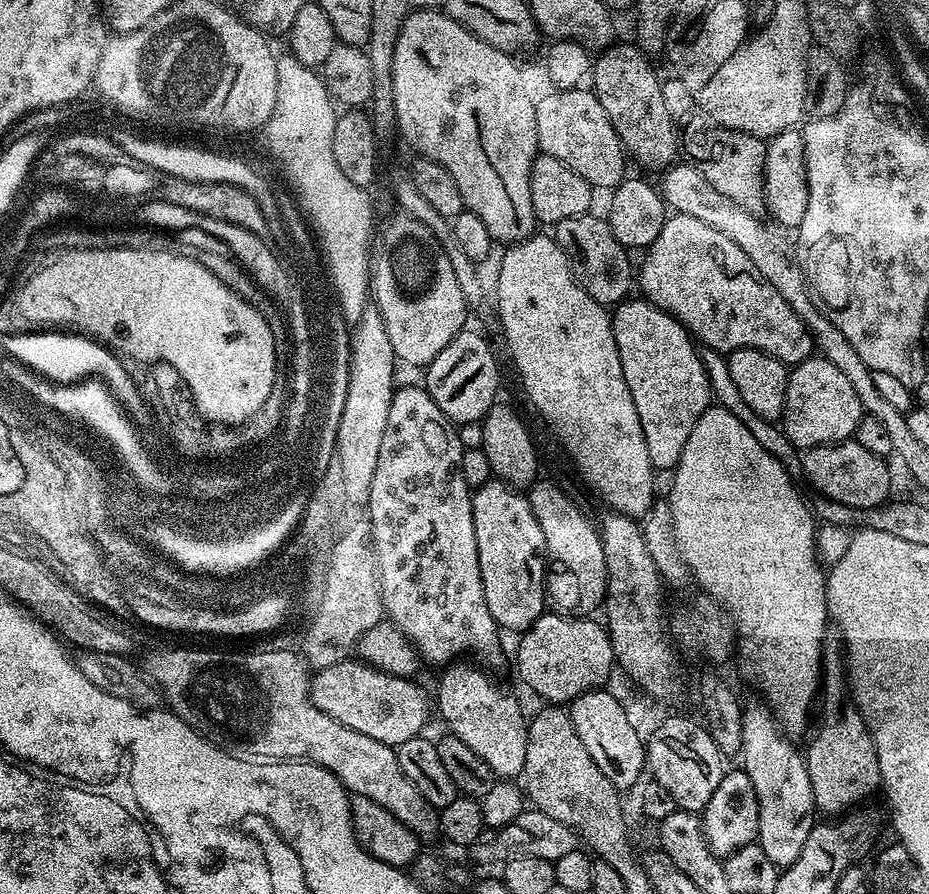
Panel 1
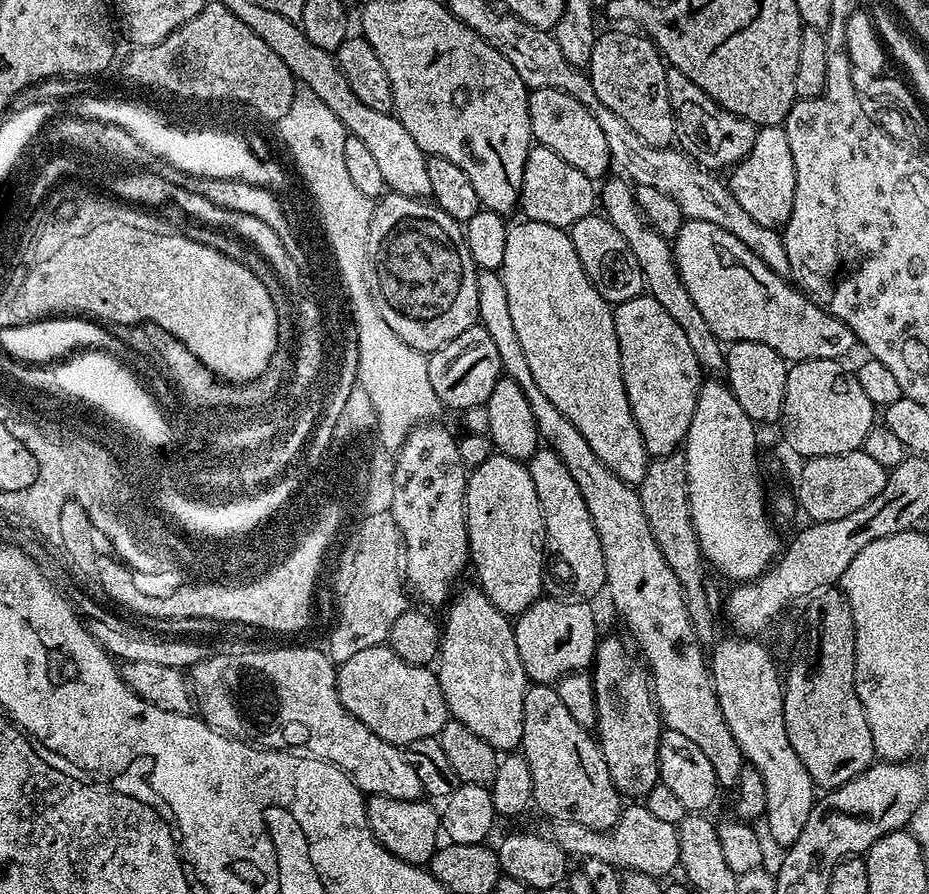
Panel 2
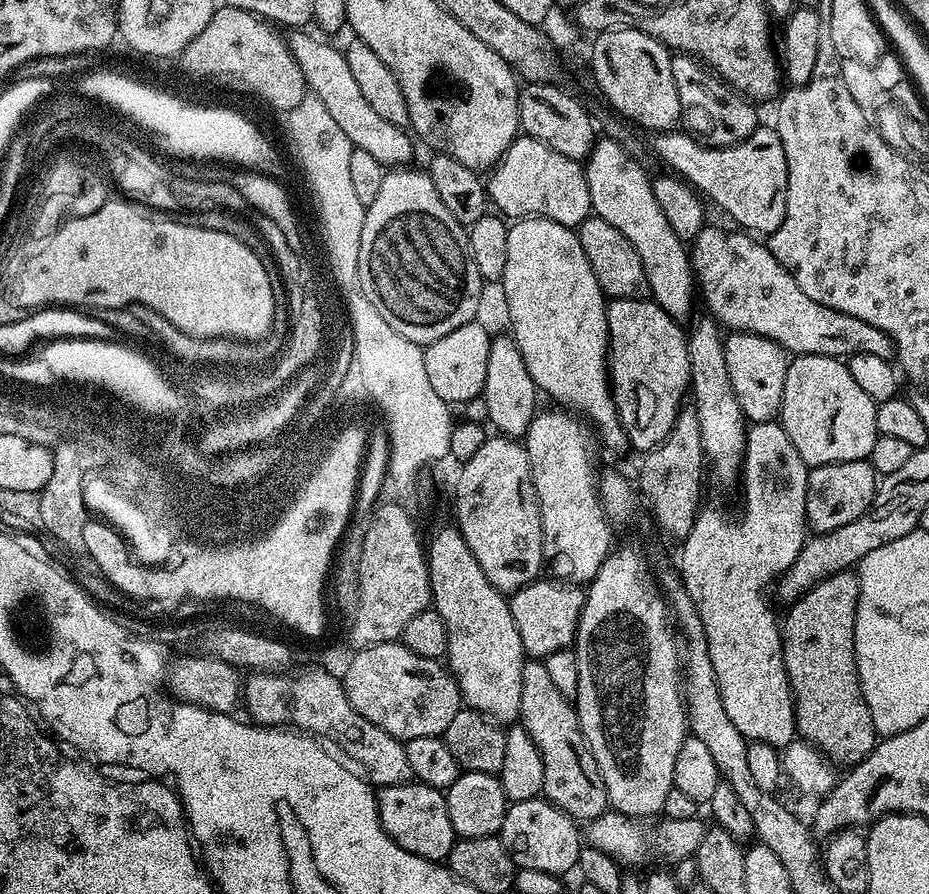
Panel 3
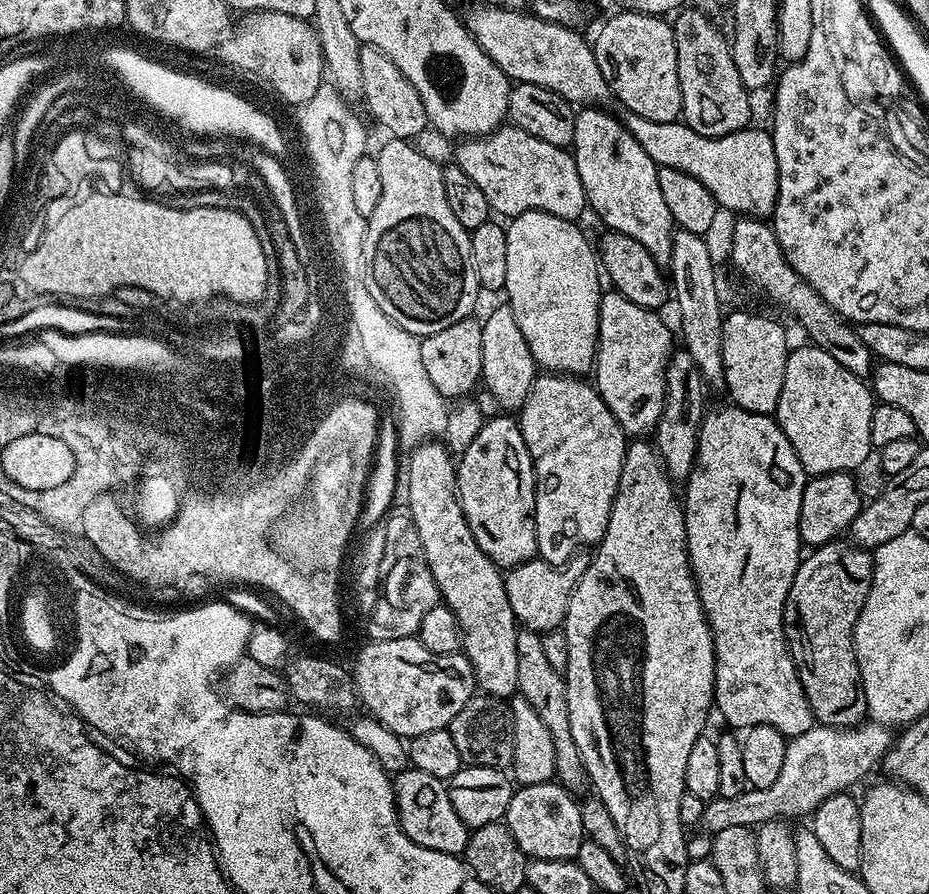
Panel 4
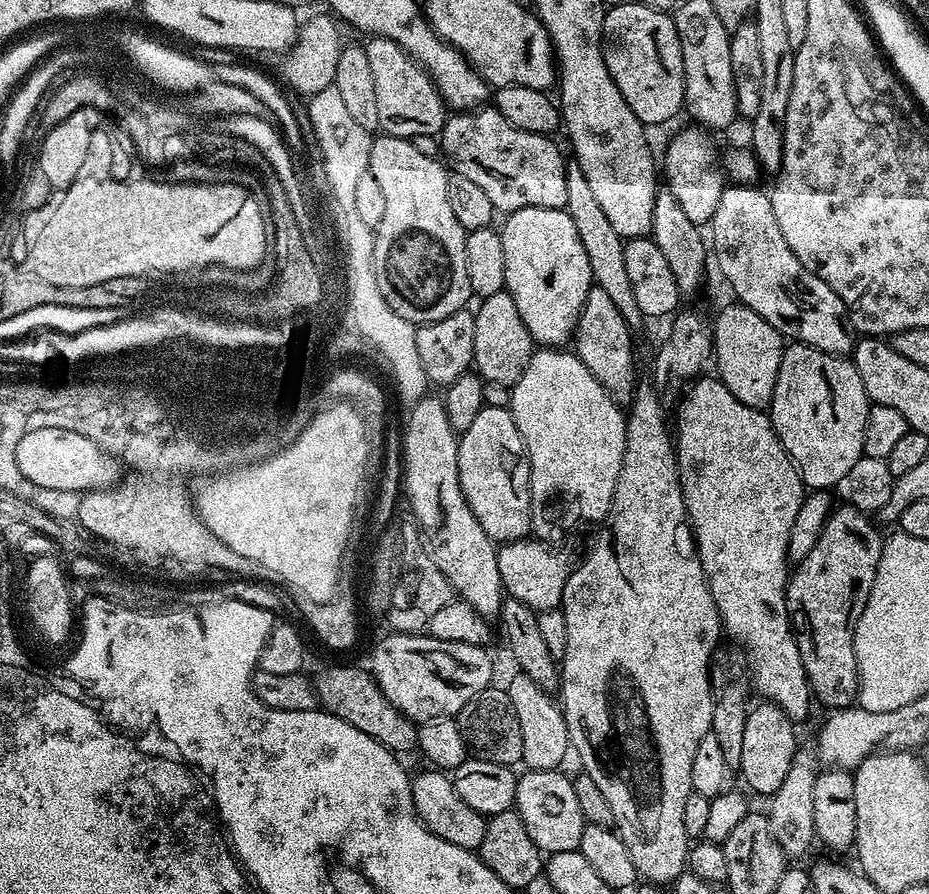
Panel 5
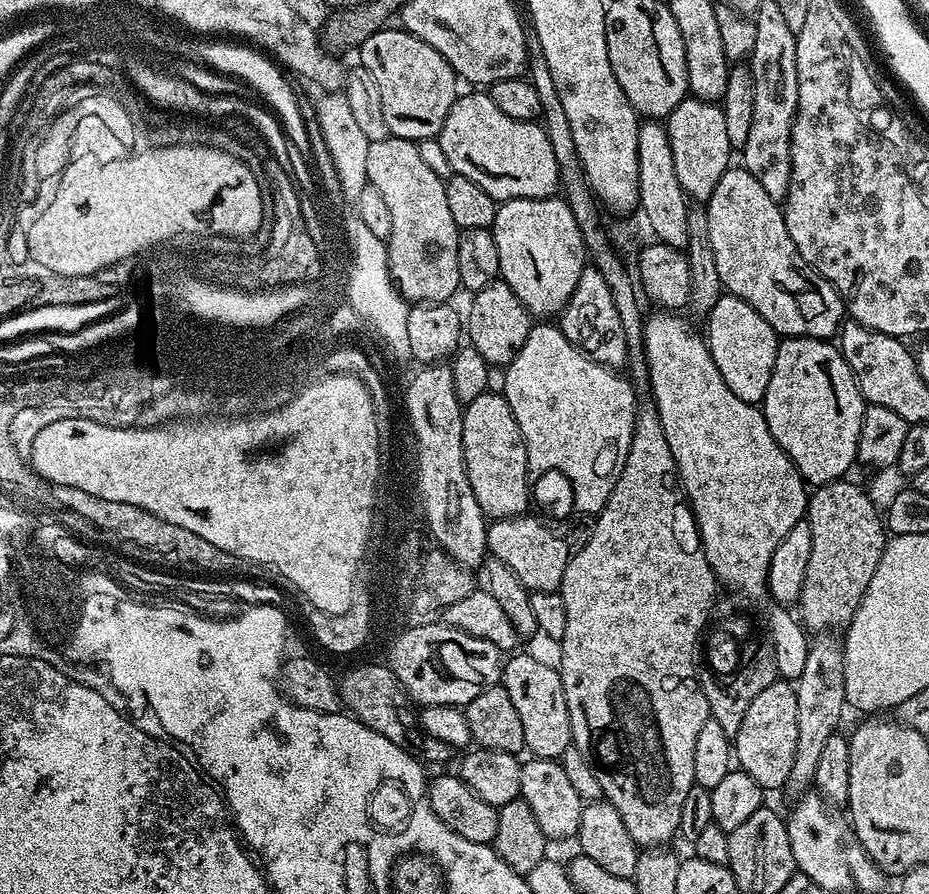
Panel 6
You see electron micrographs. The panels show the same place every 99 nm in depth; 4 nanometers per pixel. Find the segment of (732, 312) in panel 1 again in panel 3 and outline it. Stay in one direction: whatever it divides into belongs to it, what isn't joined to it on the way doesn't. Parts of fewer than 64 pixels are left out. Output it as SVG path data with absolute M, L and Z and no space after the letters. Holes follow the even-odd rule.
M706 226L703 228L695 240L690 244L690 255L692 258L692 271L699 283L702 285L702 292L708 295L708 304L710 315L717 324L723 326L725 329L733 332L749 332L750 334L758 334L770 338L774 342L778 342L784 348L785 352L795 354L797 356L835 356L837 358L847 358L855 354L878 354L878 358L886 358L892 360L894 356L894 345L885 332L878 330L878 326L870 326L870 322L862 322L862 318L854 318L850 314L842 314L838 310L830 310L830 306L822 306L818 302L814 302L814 298L809 298L802 286L798 286L798 282L794 282L794 278L784 269L778 262L778 258L774 258L774 254L768 249L767 243L758 241L759 239L753 238L751 235L745 234L740 230L732 230L736 232L727 232L724 228L712 228Z

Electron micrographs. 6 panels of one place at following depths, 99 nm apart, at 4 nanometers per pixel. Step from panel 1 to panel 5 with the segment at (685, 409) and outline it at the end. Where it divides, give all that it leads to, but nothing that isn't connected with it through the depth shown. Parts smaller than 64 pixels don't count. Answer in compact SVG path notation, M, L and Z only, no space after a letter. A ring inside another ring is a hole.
M592 287L586 302L582 306L582 314L576 323L574 333L574 351L581 362L602 382L602 386L612 395L617 404L624 406L631 401L636 391L636 352L632 349L633 329L618 314L618 306L610 302L609 296L598 287Z

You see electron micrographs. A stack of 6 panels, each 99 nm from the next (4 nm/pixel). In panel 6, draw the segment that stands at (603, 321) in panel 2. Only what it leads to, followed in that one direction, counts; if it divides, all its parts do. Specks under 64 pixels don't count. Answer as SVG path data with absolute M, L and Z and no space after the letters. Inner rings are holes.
M567 200L503 201L496 209L490 229L494 246L498 246L500 280L518 294L524 307L536 318L556 318L570 302L586 266L582 230L574 222Z

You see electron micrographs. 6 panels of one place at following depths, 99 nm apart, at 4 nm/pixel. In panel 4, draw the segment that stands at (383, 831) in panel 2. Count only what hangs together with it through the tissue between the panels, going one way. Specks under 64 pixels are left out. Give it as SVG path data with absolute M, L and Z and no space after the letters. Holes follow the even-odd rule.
M409 766L395 773L392 789L396 795L396 813L400 825L412 842L418 842L418 846L426 846L426 850L438 850L442 854L463 857L470 829L466 822L462 822L462 818L458 818L453 804L450 803L445 781L434 778L434 774L426 774L426 770Z

